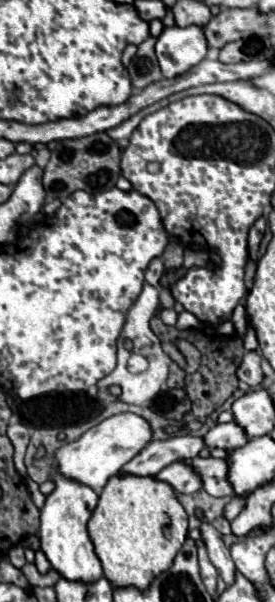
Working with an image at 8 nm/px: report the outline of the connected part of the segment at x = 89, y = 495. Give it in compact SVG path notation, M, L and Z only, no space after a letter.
M59 472L51 474L51 482L55 484L53 492L45 498L41 508L41 526L39 526L39 540L41 550L45 552L51 566L67 580L81 580L81 582L95 582L103 576L101 562L95 554L93 542L87 534L87 520L97 506L97 492L73 478L67 478Z

